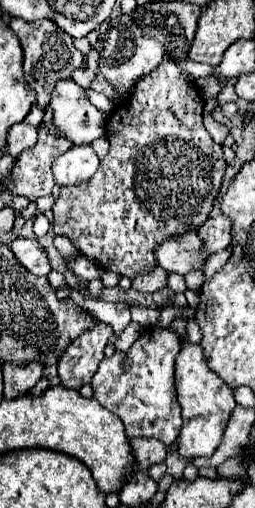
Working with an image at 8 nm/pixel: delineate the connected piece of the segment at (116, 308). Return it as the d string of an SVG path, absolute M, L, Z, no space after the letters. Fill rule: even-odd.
M70 288L70 298L78 304L84 306L86 310L94 312L94 316L114 328L114 334L120 336L122 330L130 324L130 308L124 302L104 302L104 300L90 300L78 291Z

